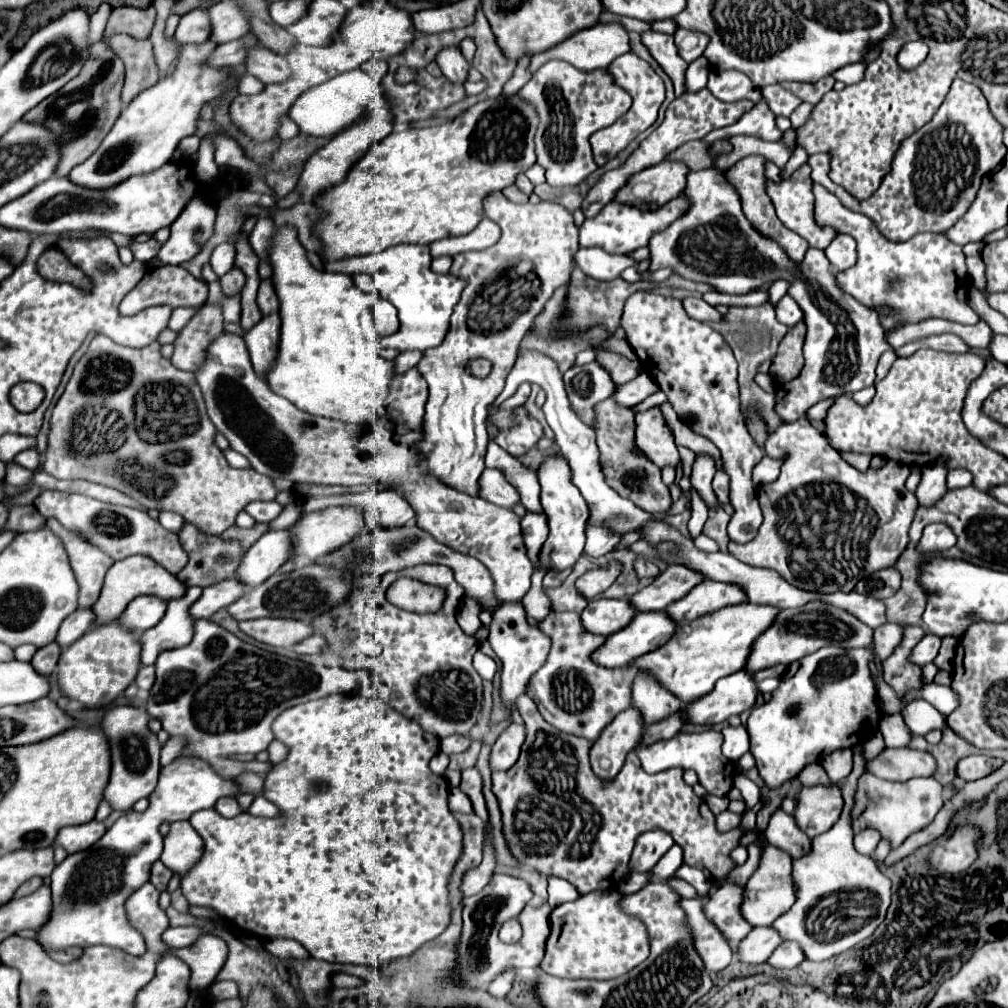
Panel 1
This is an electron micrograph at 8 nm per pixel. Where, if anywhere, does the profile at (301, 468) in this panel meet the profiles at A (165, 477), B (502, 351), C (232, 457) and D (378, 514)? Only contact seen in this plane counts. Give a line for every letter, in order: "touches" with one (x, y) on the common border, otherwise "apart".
A: touches (204, 403)
B: touches (452, 486)
C: touches (242, 455)
D: touches (406, 501)

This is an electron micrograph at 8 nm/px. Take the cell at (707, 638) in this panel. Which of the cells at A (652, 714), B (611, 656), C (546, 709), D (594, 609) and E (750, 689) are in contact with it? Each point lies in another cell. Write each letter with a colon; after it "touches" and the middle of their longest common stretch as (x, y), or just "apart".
A: touches (662, 685)
B: touches (654, 649)
C: touches (634, 667)
D: apart
E: touches (713, 687)

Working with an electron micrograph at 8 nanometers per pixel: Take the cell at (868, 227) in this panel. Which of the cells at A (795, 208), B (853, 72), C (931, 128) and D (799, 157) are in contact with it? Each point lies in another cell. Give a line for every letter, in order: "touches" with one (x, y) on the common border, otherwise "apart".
A: touches (813, 212)
B: apart
C: touches (870, 218)
D: apart

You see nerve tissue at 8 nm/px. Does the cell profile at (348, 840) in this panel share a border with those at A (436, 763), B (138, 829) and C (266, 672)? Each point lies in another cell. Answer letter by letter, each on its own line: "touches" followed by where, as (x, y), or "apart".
A: touches (429, 765)
B: touches (200, 809)
C: touches (303, 703)

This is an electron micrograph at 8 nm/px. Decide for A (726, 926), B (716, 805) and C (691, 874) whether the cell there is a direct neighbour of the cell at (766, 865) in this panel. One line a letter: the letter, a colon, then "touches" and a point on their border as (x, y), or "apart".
A: touches (740, 912)
B: apart
C: apart

